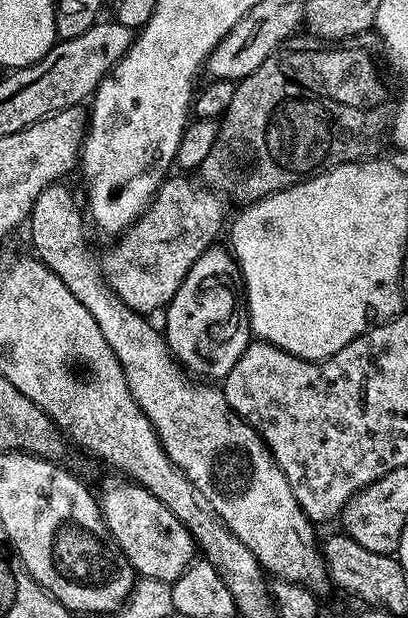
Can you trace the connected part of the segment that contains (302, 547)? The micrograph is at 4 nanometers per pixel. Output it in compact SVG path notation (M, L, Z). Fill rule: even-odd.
M57 181L42 189L26 220L26 228L32 234L32 247L36 250L33 251L35 258L49 267L64 282L66 289L70 289L70 293L74 293L74 297L78 297L78 301L90 309L94 321L98 321L98 329L102 329L102 337L106 337L106 345L114 349L114 357L118 357L122 373L126 373L126 385L134 401L138 401L142 413L146 413L150 425L156 430L166 457L170 457L170 461L174 461L174 465L192 482L207 507L228 526L238 541L242 541L242 545L246 545L246 549L250 549L250 553L254 553L269 576L289 579L291 583L301 583L311 589L318 588L320 582L325 582L326 572L318 539L316 543L317 528L306 517L306 513L302 513L286 477L272 458L272 452L258 432L232 412L223 390L211 382L197 381L187 374L172 356L163 334L157 328L155 331L144 320L147 318L141 312L130 309L115 295L111 285L104 279L97 256L95 259L88 248L88 239L84 236L86 219L81 204L80 207L76 204L76 199L66 184L67 182Z

